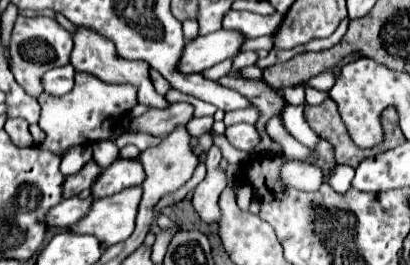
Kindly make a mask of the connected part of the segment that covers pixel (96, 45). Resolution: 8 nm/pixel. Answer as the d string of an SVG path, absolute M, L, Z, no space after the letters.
M80 27L74 33L74 51L72 51L72 59L70 63L74 65L76 71L84 71L90 73L98 79L102 79L104 83L130 83L138 87L138 103L146 105L146 107L156 107L156 109L166 109L170 107L170 103L154 91L154 85L150 81L150 65L146 65L146 61L126 61L124 57L118 57L118 51L114 47L114 43L106 37L100 37L98 33Z

